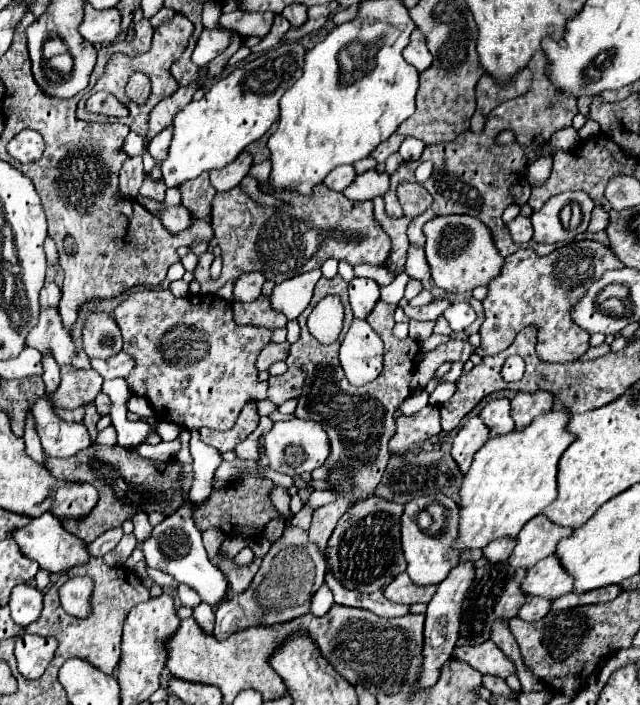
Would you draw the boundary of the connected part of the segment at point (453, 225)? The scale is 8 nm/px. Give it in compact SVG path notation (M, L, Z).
M436 216L424 224L426 260L432 270L432 280L448 292L468 292L478 286L488 286L502 270L504 258L494 246L492 234L484 222L474 216Z

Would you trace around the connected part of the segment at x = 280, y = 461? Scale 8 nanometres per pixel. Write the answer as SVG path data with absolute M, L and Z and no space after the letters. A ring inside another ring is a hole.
M292 418L292 420L286 420L286 422L276 422L272 426L272 430L268 434L264 434L266 438L266 456L268 456L268 462L270 462L270 468L282 472L282 474L290 474L290 476L298 476L306 470L314 470L318 466L322 466L330 454L330 440L328 440L328 434L326 430L314 422L314 420L300 420L300 418ZM294 448L294 450L302 450L304 454L304 462L298 466L298 468L292 468L290 462L288 462L288 450Z

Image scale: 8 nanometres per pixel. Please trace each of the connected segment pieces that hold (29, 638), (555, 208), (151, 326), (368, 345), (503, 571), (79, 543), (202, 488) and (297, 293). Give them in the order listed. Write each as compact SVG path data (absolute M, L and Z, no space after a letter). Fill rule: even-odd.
M24 634L16 642L16 650L14 650L20 674L24 678L40 678L40 674L44 674L48 662L52 660L54 650L56 650L54 638Z
M562 192L552 196L538 212L530 216L534 226L534 240L544 244L556 244L556 242L568 242L574 236L586 232L590 222L590 212L594 208L592 198L586 192ZM576 202L580 206L580 218L574 218L570 222L570 228L564 228L560 220L560 212L566 204Z
M138 290L130 294L114 310L114 320L124 338L124 352L136 358L136 370L126 378L128 388L150 402L158 420L174 422L188 430L200 430L202 426L212 430L230 430L248 400L266 400L268 382L258 380L256 358L260 350L270 342L272 330L262 326L240 326L232 318L230 302L208 296L188 294L184 298L172 296L170 290Z
M352 318L350 330L340 346L340 364L348 382L362 386L382 370L382 342L366 320Z
M496 562L486 564L476 570L474 586L470 586L464 606L462 606L462 622L460 622L460 638L458 646L476 646L480 642L486 642L490 636L490 626L494 618L510 620L518 614L518 610L528 602L528 594L522 590L524 576L528 574L526 568L512 568L508 562Z
M50 510L44 512L42 516L38 516L38 518L34 518L28 526L24 526L24 528L20 528L20 530L14 530L12 536L14 536L14 540L18 542L20 550L22 550L28 558L36 560L36 562L40 564L40 568L44 568L44 570L48 570L48 572L60 574L60 572L70 570L72 566L86 564L86 562L92 558L90 552L88 552L88 544L86 544L84 540L76 538L74 534L66 532L66 530L62 528L60 520L58 520Z
M192 432L192 440L190 440L190 454L194 460L194 482L190 488L190 498L194 502L200 502L204 498L208 498L208 494L212 492L212 480L216 474L216 468L222 464L222 454L204 444L198 436L198 432Z
M315 269L276 284L270 296L274 310L286 314L288 320L296 320L304 312L304 308L310 304L314 284L321 276L320 269Z

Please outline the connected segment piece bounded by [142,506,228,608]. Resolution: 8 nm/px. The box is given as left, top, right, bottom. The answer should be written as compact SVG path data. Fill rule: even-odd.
M180 508L178 514L168 516L164 522L160 522L154 532L152 538L146 540L142 544L144 550L144 560L150 568L158 568L166 574L172 574L176 578L176 582L188 584L192 590L198 592L198 596L202 598L202 602L210 604L212 608L220 606L220 602L226 598L228 594L228 580L222 574L220 568L216 568L216 564L212 564L206 556L206 550L202 546L202 536L200 530L194 526L188 508Z

